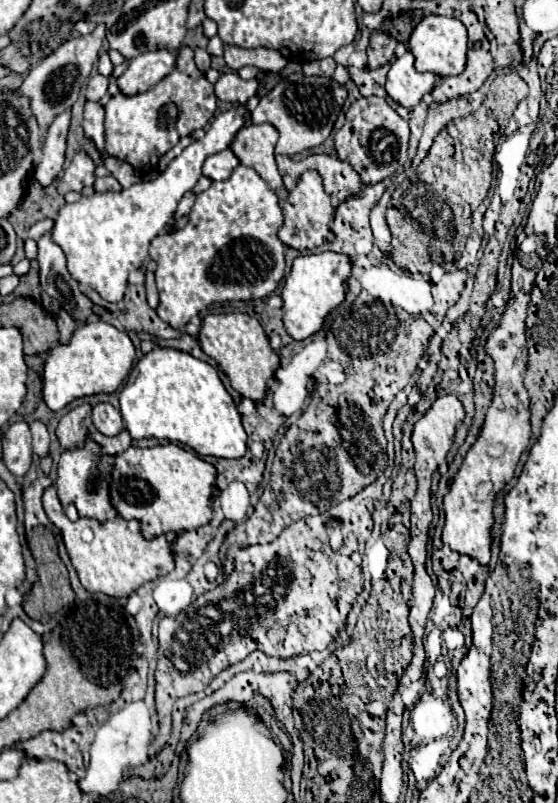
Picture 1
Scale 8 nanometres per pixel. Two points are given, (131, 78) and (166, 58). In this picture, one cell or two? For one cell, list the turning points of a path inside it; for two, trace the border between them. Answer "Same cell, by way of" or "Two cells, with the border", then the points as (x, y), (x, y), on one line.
Same cell, by way of (149, 58)

